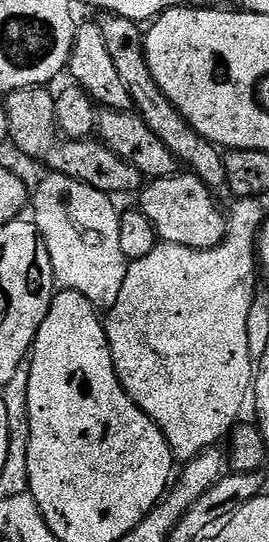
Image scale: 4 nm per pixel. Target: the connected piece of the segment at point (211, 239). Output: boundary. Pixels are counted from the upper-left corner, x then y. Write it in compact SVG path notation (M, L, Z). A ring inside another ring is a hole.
M185 170L162 180L149 180L140 189L140 196L139 210L155 226L158 241L188 248L214 248L225 241L226 213L217 209L214 189L192 172Z

